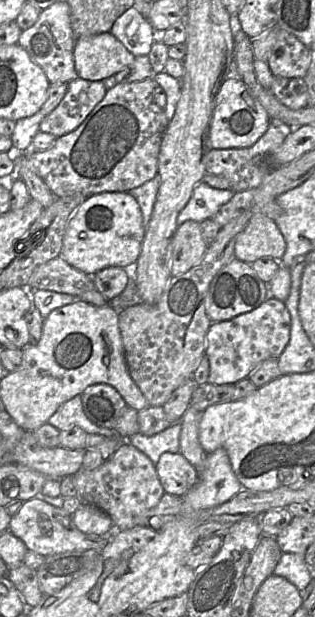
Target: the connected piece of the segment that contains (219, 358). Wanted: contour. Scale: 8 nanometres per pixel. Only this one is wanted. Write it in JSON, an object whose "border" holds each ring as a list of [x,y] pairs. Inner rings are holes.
{"border":[[[269,296],[257,308],[236,317],[212,322],[206,335],[205,355],[208,357],[210,384],[235,384],[249,378],[260,363],[278,358],[290,339],[291,317],[285,302]]]}

